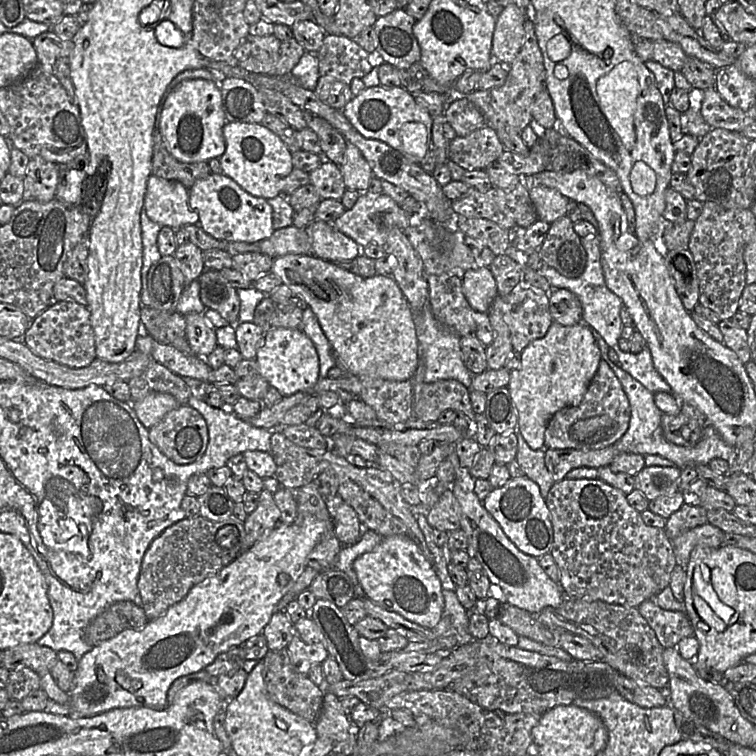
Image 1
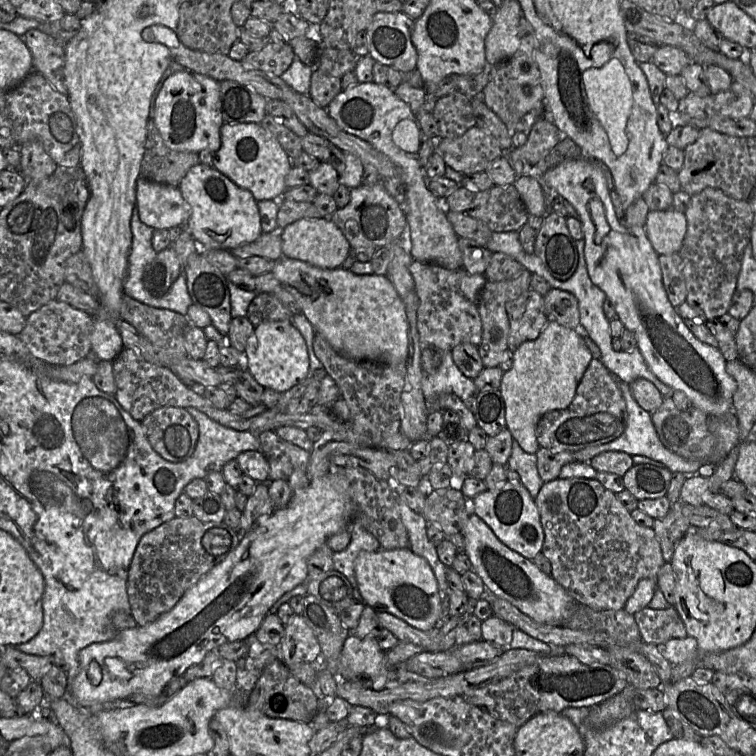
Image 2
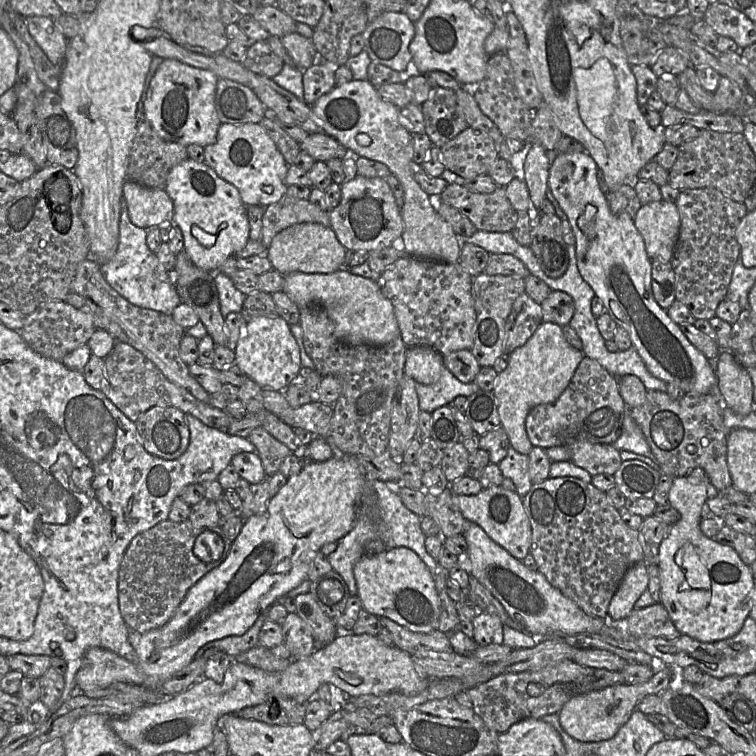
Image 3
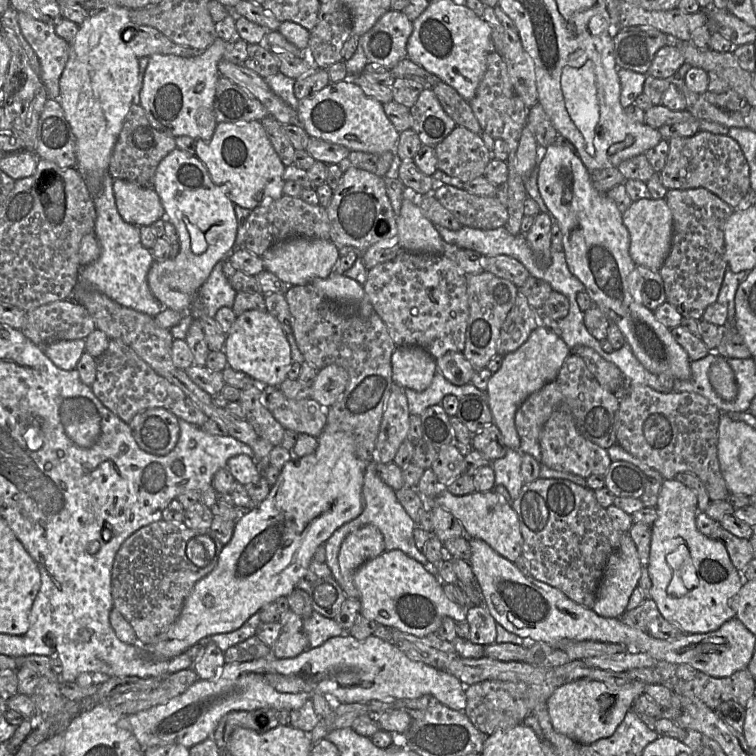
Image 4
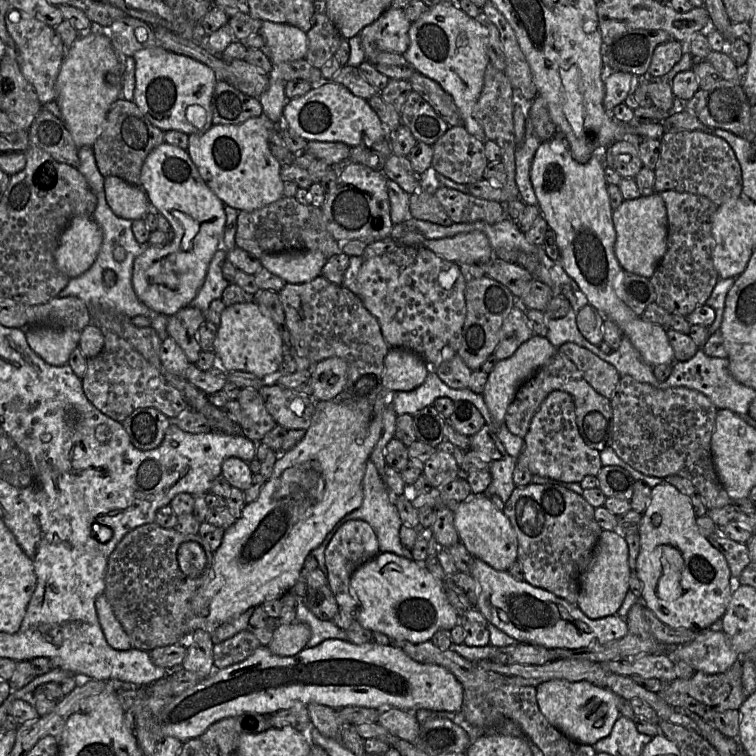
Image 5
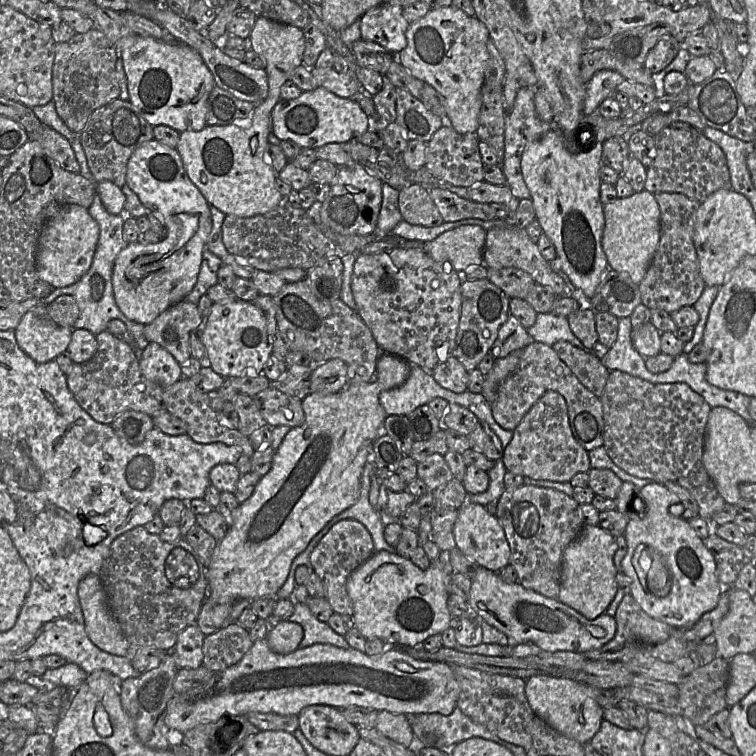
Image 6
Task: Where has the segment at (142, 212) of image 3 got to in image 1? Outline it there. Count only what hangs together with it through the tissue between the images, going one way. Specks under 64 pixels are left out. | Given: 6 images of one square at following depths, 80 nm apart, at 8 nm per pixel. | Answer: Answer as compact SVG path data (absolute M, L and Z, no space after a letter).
M155 175L148 178L142 210L161 226L179 228L199 222L197 211L189 203L189 189L178 181Z

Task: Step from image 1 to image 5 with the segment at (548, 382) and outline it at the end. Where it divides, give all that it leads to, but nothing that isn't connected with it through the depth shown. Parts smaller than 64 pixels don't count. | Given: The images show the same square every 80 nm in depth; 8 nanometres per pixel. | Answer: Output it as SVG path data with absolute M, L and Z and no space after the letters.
M533 334L508 358L499 360L493 370L488 373L483 396L492 418L497 423L504 423L507 408L514 400L522 384L528 381L538 369L544 366L558 352L558 348L541 335Z

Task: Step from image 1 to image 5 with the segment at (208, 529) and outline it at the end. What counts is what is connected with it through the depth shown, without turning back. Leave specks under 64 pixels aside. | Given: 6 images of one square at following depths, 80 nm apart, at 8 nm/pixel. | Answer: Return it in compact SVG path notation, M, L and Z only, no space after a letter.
M154 522L137 527L123 537L109 556L104 594L133 648L149 652L158 647L189 641L192 634L188 633L191 600L205 582L214 555L208 542L197 533L181 534L174 528L164 529Z

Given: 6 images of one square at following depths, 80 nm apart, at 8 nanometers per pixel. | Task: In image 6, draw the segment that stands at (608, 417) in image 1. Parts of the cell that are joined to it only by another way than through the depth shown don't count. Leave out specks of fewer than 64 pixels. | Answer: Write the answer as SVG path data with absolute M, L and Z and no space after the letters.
M533 341L522 349L520 362L499 387L496 399L490 403L492 416L504 429L513 431L521 422L531 407L548 391L556 391L562 395L567 404L569 424L576 441L587 451L603 446L604 444L604 419L603 405L600 397L588 390L570 368L559 358L551 346Z

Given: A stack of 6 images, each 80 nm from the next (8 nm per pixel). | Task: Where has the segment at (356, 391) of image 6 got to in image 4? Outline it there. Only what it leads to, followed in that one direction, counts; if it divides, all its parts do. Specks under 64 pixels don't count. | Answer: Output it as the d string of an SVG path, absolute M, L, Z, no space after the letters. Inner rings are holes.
M397 346L391 365L394 383L414 391L427 389L437 372L436 359L419 347ZM324 429L317 439L318 447L313 454L288 461L268 497L259 505L241 512L233 536L221 550L216 567L194 585L176 621L151 645L143 646L151 656L165 660L177 657L212 635L239 629L263 606L288 596L306 576L317 547L326 543L338 528L362 513L367 463L357 456L352 435Z

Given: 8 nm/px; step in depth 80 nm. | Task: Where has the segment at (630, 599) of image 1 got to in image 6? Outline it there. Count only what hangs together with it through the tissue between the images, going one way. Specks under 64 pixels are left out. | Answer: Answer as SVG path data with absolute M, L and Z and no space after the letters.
M521 485L503 492L495 516L509 543L509 565L516 570L518 583L545 597L557 599L564 550L585 525L580 504L572 496L552 488Z

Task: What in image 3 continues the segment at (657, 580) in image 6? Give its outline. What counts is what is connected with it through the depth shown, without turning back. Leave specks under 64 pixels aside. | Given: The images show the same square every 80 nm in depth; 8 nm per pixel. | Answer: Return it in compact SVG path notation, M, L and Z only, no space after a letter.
M687 475L673 478L668 504L680 513L680 519L662 540L658 551L660 578L659 603L667 610L669 617L682 635L688 635L700 642L716 642L735 636L743 627L751 610L750 594L755 584L750 566L744 564L736 551L707 538L700 531L702 509L709 498L718 495L708 483L693 483Z

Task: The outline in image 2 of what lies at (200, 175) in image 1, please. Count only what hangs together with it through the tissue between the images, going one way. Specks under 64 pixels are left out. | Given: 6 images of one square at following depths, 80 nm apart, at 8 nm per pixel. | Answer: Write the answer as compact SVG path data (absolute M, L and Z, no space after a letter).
M149 118L145 151L140 165L140 177L156 183L178 187L188 171L199 163L201 162L196 152L179 152L170 149L157 129L154 119Z

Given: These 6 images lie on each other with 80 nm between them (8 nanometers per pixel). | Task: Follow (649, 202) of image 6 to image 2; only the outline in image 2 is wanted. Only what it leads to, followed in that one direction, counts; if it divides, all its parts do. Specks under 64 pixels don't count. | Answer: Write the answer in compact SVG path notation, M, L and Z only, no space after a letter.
M675 208L664 211L650 211L645 231L657 254L671 255L679 252L687 232L684 213Z

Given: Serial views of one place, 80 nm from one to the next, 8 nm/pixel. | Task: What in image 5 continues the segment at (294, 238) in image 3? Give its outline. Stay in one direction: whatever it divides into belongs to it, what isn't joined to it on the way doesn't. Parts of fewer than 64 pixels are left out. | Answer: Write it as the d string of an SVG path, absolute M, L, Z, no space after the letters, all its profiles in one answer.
M288 251L262 256L263 268L289 284L301 284L321 275L327 257L315 251Z

